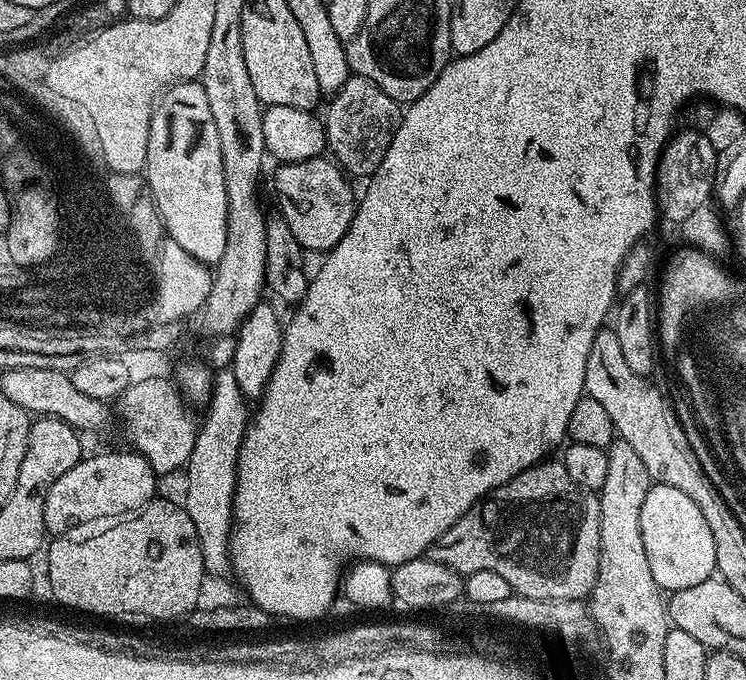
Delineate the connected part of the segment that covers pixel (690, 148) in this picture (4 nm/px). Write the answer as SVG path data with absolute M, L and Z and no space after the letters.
M674 132L670 136L660 154L659 162L656 164L655 176L655 200L657 213L666 212L666 217L684 218L690 214L704 198L713 196L719 173L716 171L716 150L718 146L710 148L710 144L698 134L698 132Z

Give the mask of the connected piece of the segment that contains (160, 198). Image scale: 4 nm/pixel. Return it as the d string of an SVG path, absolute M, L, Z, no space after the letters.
M185 80L182 84L174 84L161 95L152 109L150 118L150 142L146 146L146 179L148 188L156 203L156 209L160 215L160 221L164 223L164 231L171 243L182 246L186 254L190 254L195 260L209 266L215 266L222 258L222 250L226 250L226 236L228 234L228 199L226 198L226 174L222 168L222 142L218 142L218 130L214 127L214 114L210 114L210 102L206 99L206 90L196 80Z

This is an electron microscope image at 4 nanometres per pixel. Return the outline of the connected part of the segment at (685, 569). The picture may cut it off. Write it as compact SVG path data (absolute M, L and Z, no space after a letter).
M653 483L646 494L646 502L642 502L642 546L646 546L646 562L650 562L650 574L654 574L654 582L665 593L686 590L690 586L698 586L698 582L713 579L716 572L714 558L714 538L710 535L710 526L706 526L706 518L702 518L702 510L694 506L691 498L686 498L682 490L674 490L674 486Z

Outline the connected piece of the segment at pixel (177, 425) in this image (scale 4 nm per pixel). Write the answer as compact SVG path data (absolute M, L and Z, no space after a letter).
M148 376L145 380L133 379L132 384L118 397L120 416L124 419L124 436L131 447L150 462L157 477L185 467L194 450L198 420L191 416L189 405L180 395L179 387L164 376Z

